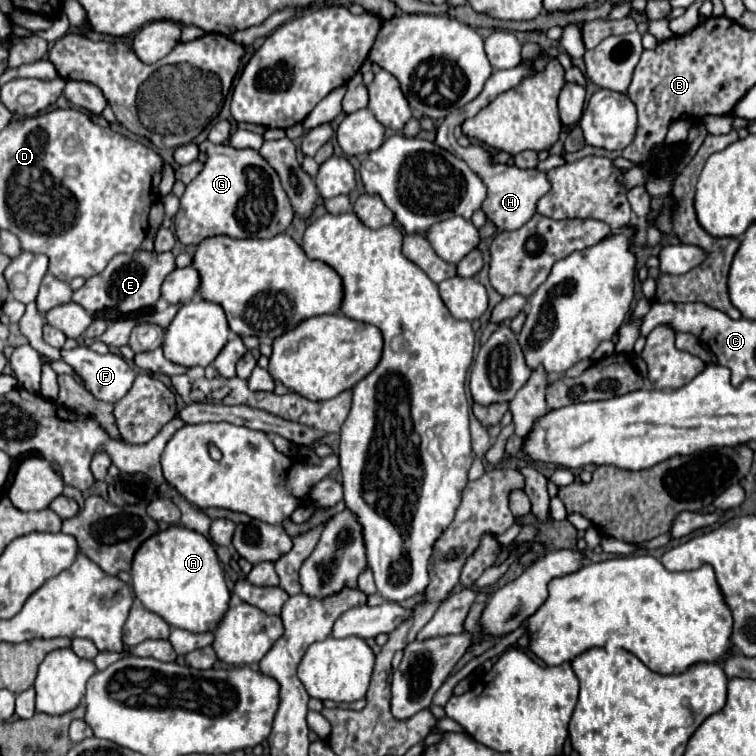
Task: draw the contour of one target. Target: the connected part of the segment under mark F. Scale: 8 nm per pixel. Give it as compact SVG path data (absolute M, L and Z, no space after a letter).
M77 346L73 350L61 350L61 360L83 380L87 392L101 402L119 402L135 380L135 372L119 354L109 352L101 356L87 346Z

